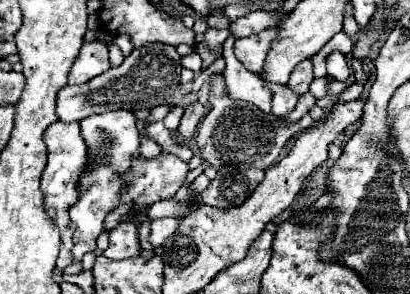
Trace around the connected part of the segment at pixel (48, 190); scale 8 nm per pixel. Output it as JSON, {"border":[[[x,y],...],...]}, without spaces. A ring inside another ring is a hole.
{"border":[[[63,122],[51,124],[45,130],[45,144],[47,144],[47,150],[49,150],[49,162],[47,162],[47,168],[45,168],[43,178],[41,178],[41,192],[43,192],[45,212],[49,214],[49,218],[59,228],[61,247],[56,267],[63,270],[65,266],[71,264],[71,248],[73,248],[71,238],[73,238],[73,232],[75,232],[75,224],[71,224],[71,218],[67,216],[67,212],[81,196],[79,194],[79,178],[87,168],[87,144],[81,136],[79,122],[75,122],[75,124],[63,124]]]}

